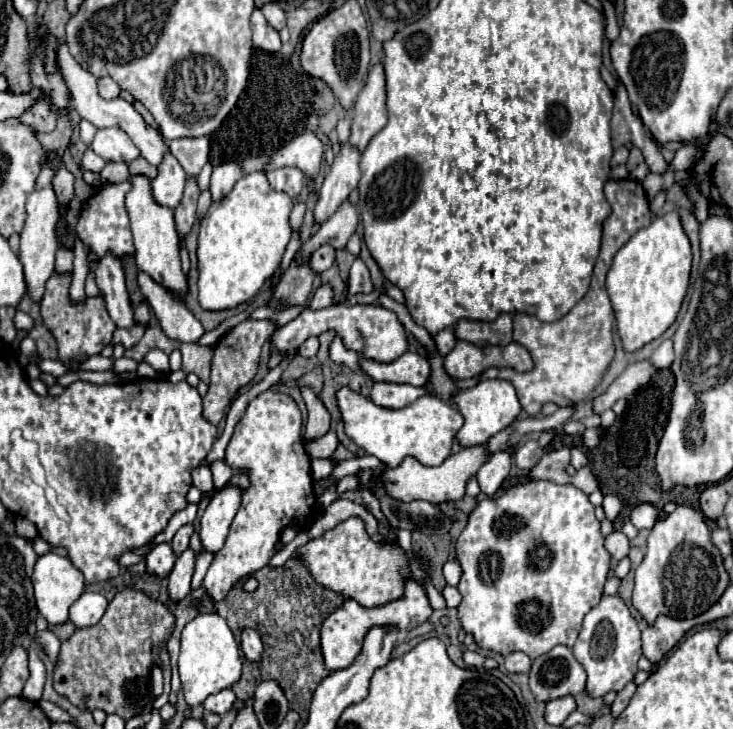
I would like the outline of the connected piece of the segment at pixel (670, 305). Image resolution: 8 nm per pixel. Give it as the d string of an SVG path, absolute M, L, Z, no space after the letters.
M677 211L657 217L651 225L639 229L617 251L607 275L607 293L613 303L617 329L625 351L641 349L673 325L689 287L689 273L691 245Z

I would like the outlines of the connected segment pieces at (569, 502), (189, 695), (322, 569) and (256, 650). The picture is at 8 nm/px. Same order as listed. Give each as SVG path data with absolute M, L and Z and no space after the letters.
M527 481L527 483L521 483L521 485L515 485L515 487L507 489L497 499L483 499L473 509L473 513L469 515L469 523L457 539L457 559L459 559L459 565L463 569L463 577L461 577L459 587L457 587L463 595L463 601L457 607L457 611L459 611L459 621L461 621L463 631L471 633L475 637L475 643L481 649L487 649L487 651L493 651L493 653L499 653L499 655L509 655L509 653L515 653L515 651L523 651L531 659L537 659L539 655L549 653L555 645L573 647L573 643L577 641L577 635L583 629L583 617L603 597L603 587L605 587L607 573L609 573L609 563L611 563L611 555L605 551L603 541L605 539L601 535L601 523L597 521L597 517L593 513L593 505L591 505L589 497L573 485L557 485L557 483L551 483L551 481Z
M201 613L185 625L181 635L179 675L183 683L183 695L189 705L199 705L209 695L229 689L239 681L241 677L239 643L223 617L219 617L217 613Z
M349 517L341 523L337 523L333 529L325 531L321 537L307 541L303 547L299 547L293 557L301 559L301 563L311 571L313 579L323 585L325 589L331 589L345 599L355 599L363 607L383 607L391 601L397 601L403 597L405 583L413 579L411 573L411 561L417 559L421 565L421 571L425 573L423 577L423 587L425 593L431 601L433 609L445 609L445 599L443 595L433 587L429 579L429 559L419 557L417 553L407 555L399 543L393 541L373 541L371 535L365 529L365 521L361 517Z
M247 627L241 631L241 649L249 661L259 661L261 651L263 651L263 643L261 643L259 633L255 633L255 629Z

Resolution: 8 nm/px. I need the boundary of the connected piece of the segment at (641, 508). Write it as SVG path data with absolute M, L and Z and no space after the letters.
M643 503L643 505L637 505L633 511L631 511L631 523L637 527L637 529L653 529L653 525L657 523L657 509L649 503Z

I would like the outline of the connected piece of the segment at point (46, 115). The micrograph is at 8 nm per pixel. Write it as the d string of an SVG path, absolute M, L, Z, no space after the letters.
M35 101L21 117L19 121L27 127L31 127L35 133L51 133L55 129L55 113L51 111L47 101Z

